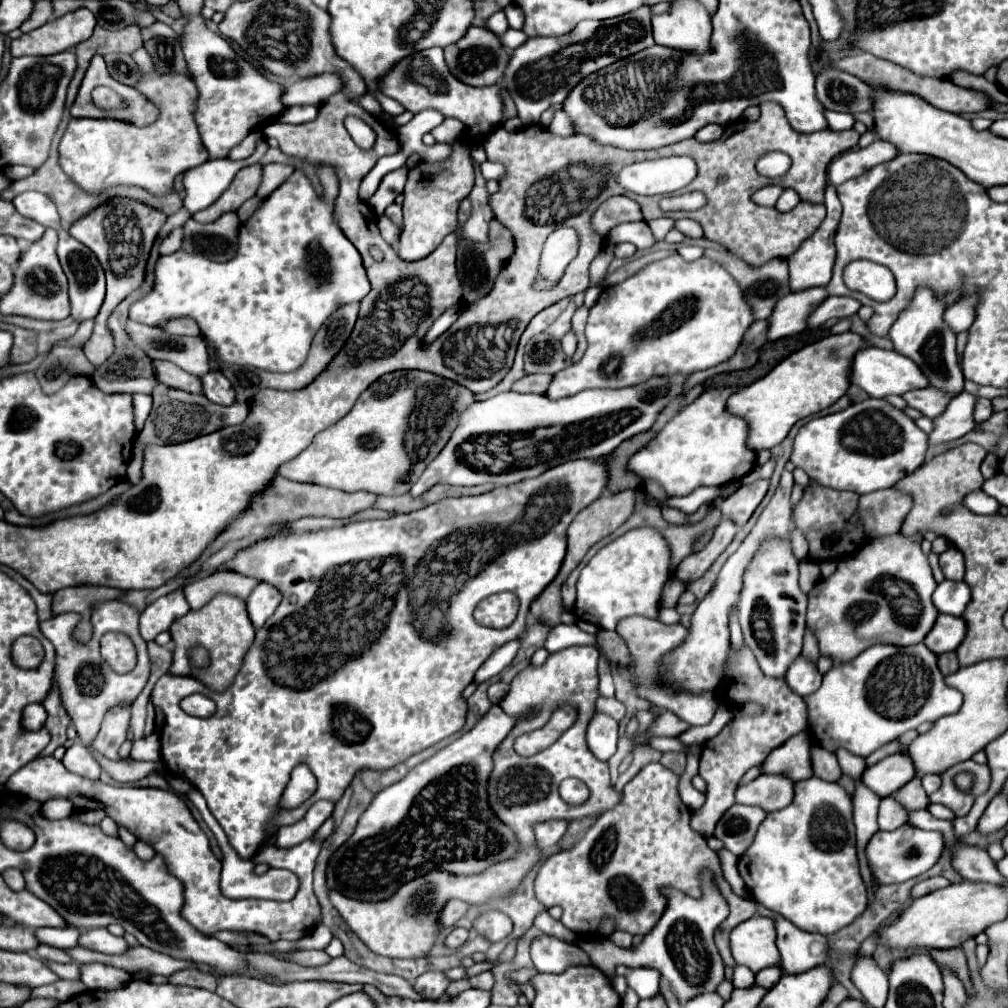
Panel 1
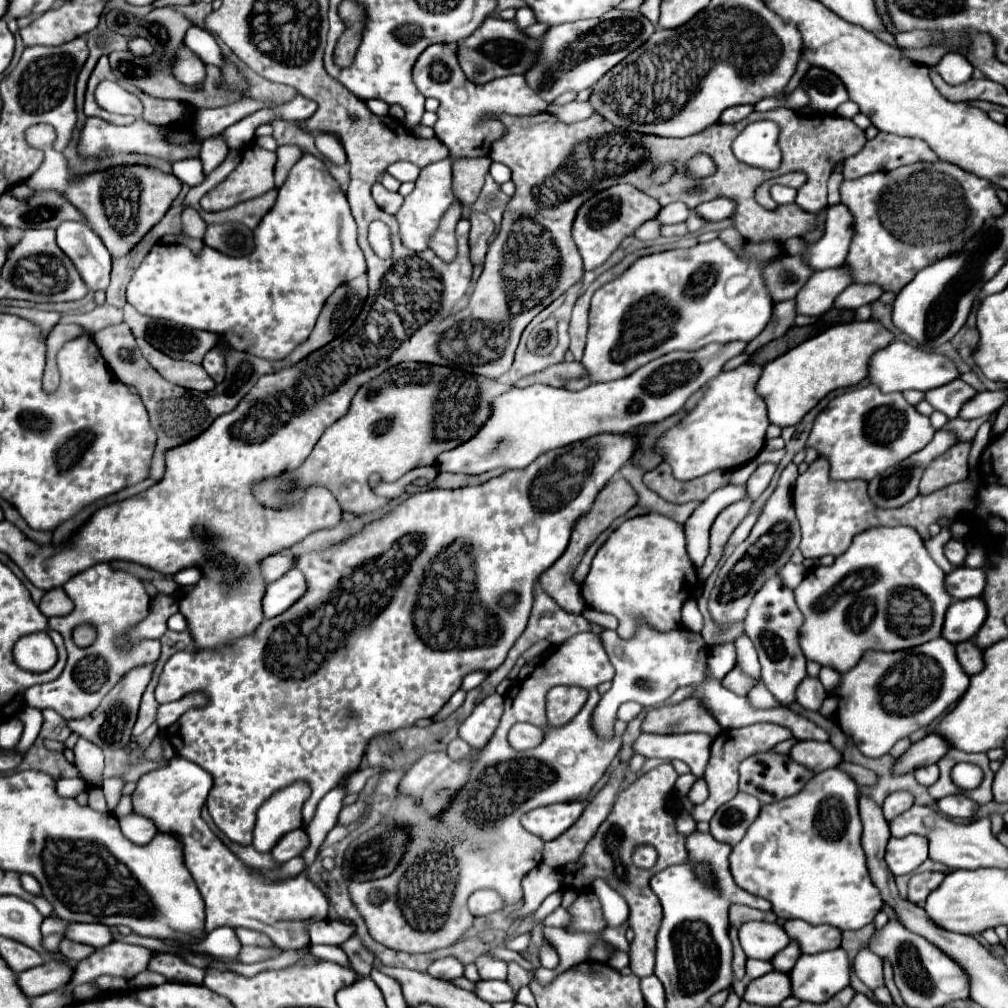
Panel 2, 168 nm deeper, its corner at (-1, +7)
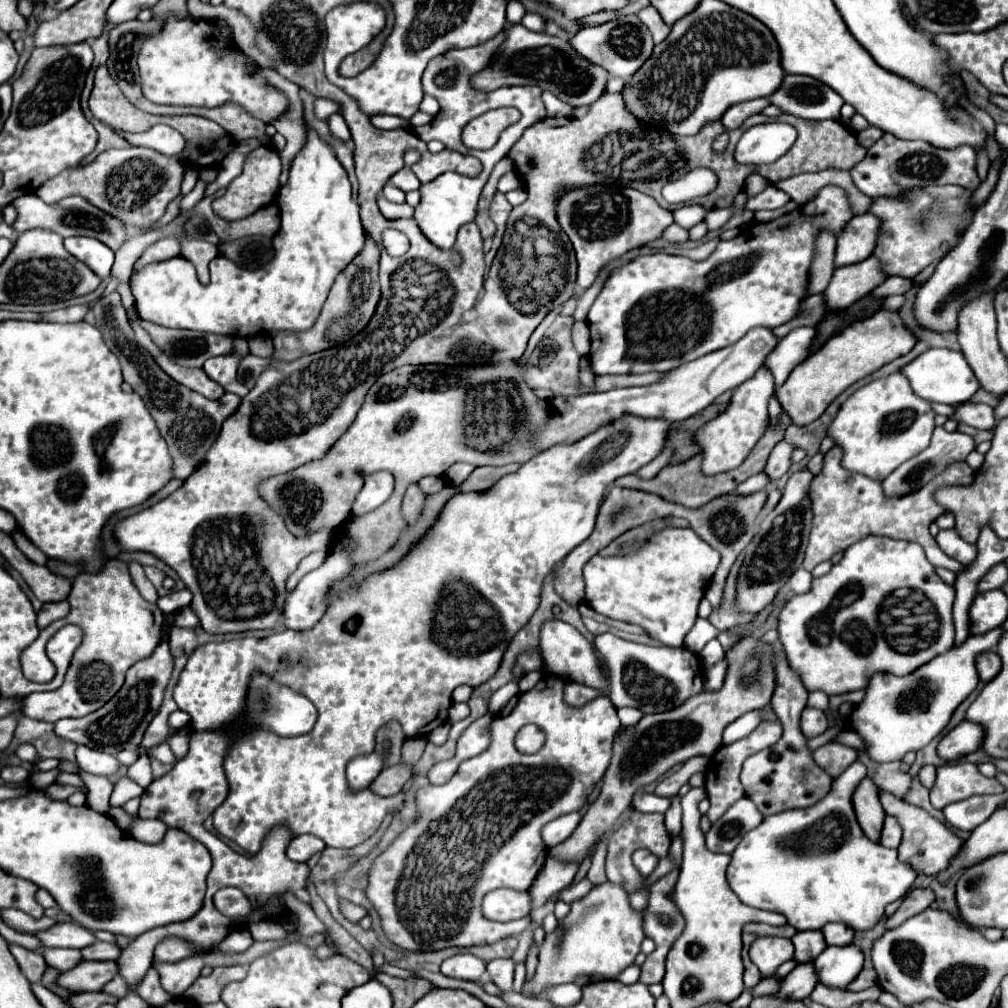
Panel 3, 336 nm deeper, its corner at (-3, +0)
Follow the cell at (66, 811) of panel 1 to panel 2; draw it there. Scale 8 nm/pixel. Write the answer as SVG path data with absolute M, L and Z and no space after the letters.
M81 777L75 779L57 779L57 795L61 797L77 797L85 791L85 781Z

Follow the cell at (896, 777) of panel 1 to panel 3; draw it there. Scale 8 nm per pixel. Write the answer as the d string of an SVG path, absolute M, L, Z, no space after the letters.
M963 720L957 728L953 728L937 746L937 752L945 760L959 760L981 748L985 738L985 728L975 722Z

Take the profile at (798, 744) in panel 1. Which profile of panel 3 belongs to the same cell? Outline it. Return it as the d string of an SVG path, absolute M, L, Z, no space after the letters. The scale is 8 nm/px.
M829 742L817 748L813 752L813 758L823 770L827 770L833 778L837 778L847 766L851 766L857 760L857 750L839 742Z

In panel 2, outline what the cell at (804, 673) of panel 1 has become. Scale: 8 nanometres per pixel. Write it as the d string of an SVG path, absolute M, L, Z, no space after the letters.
M807 675L807 677L799 683L799 687L797 687L797 703L799 703L803 709L817 711L825 697L827 697L827 695L825 695L825 687L821 685L821 681L819 681L817 677Z

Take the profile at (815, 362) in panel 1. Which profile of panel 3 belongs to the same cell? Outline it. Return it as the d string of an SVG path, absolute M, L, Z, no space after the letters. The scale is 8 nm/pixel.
M879 310L871 318L859 320L849 328L845 328L841 334L835 334L833 338L829 338L821 350L813 352L805 362L795 366L787 382L777 390L777 398L783 410L791 414L793 424L799 424L799 426L811 424L851 384L879 370L883 364L889 364L895 358L905 356L907 352L913 350L915 344L917 344L917 338L903 324L899 312Z

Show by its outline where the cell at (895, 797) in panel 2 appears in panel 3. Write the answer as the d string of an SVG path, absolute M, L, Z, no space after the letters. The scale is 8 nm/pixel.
M887 816L885 818L885 824L883 824L883 830L881 830L881 838L879 842L887 848L897 848L899 842L901 842L901 826L897 824L897 820L893 816Z

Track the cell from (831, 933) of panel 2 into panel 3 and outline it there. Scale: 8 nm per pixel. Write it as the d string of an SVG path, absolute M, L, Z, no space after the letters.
M831 922L831 924L827 924L827 926L823 926L823 936L825 936L825 942L829 944L829 946L847 946L847 944L851 944L851 940L853 940L853 930L847 926L847 924L843 924L843 922Z

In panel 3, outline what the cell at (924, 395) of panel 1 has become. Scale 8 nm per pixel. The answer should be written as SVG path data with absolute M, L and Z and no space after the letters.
M967 402L963 406L957 406L955 408L955 420L957 422L965 422L977 430L993 430L995 428L995 414L993 414L993 408L987 406L987 404L973 404L973 402Z

